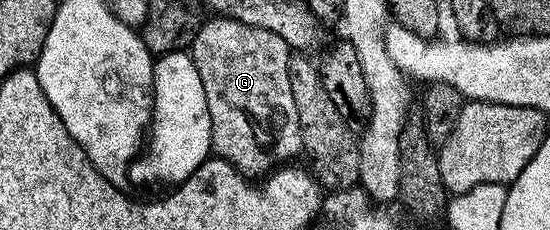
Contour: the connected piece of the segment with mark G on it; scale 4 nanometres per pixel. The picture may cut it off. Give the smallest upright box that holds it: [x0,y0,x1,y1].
[189,17,304,176]

